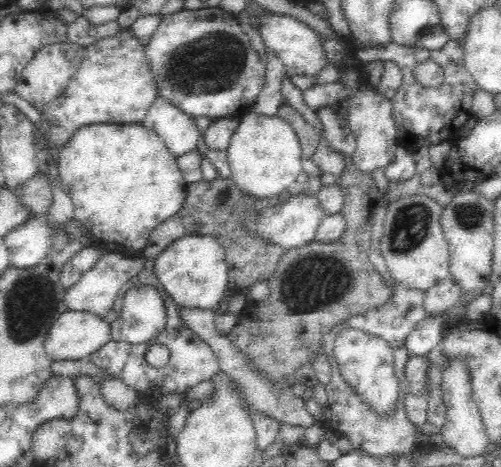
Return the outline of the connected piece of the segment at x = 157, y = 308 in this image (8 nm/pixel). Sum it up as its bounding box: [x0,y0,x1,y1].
[111,284,165,343]

